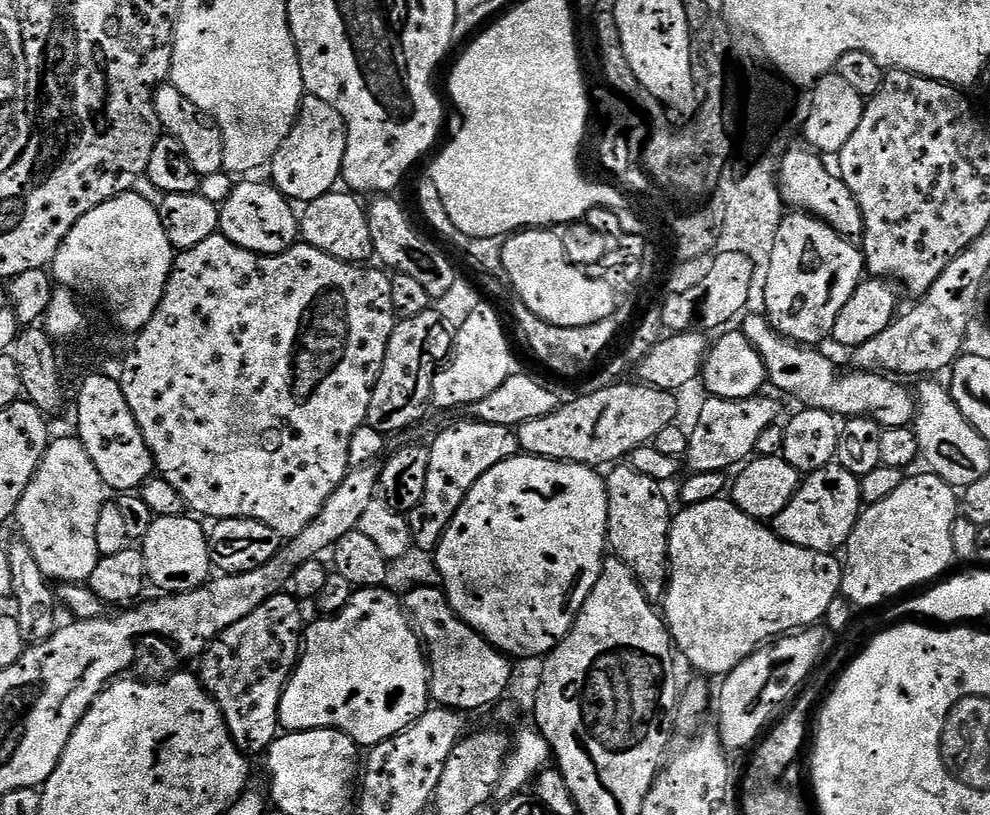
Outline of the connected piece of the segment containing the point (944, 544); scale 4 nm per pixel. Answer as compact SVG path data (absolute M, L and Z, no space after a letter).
M931 470L921 476L905 475L894 494L861 511L842 556L842 596L857 609L876 608L919 584L939 581L956 560L952 531L957 515L957 489L942 477Z

